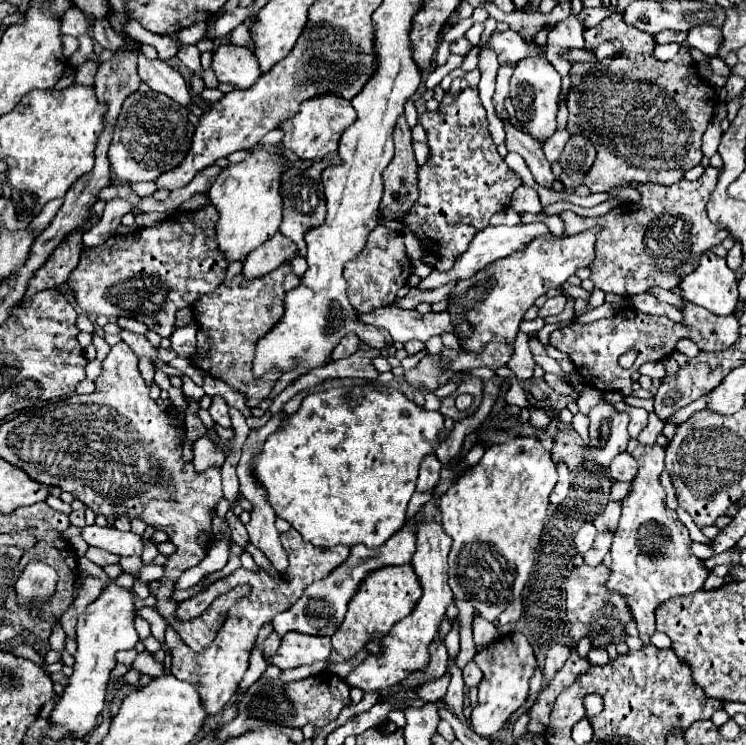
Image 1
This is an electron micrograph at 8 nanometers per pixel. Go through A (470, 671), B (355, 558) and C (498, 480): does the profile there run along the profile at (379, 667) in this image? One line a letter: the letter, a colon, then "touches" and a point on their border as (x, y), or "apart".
A: apart
B: touches (416, 540)
C: touches (446, 559)

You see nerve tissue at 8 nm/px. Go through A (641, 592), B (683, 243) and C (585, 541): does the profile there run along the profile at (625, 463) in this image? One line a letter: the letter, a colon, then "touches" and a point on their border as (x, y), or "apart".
A: touches (636, 463)
B: apart
C: apart

